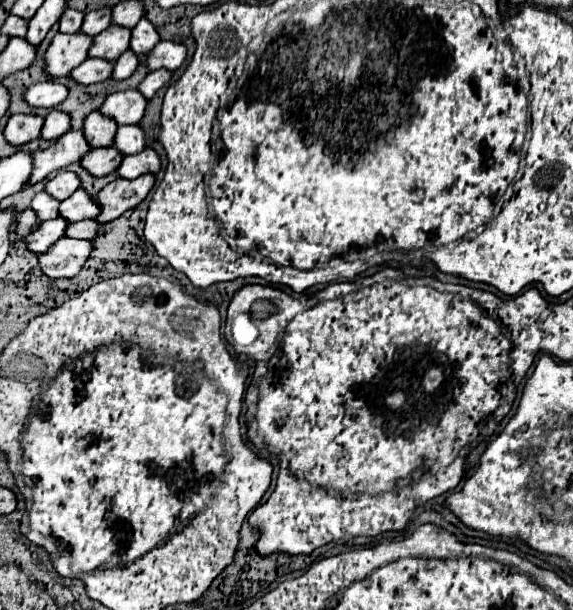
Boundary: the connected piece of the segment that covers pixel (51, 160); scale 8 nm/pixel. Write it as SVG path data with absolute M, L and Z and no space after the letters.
M80 130L66 132L64 136L60 136L56 140L54 146L32 154L32 174L30 174L28 182L24 184L24 188L32 186L32 184L44 180L48 174L58 172L60 168L80 160L80 156L84 156L86 150L90 150L90 146L86 144L86 138L82 136Z

